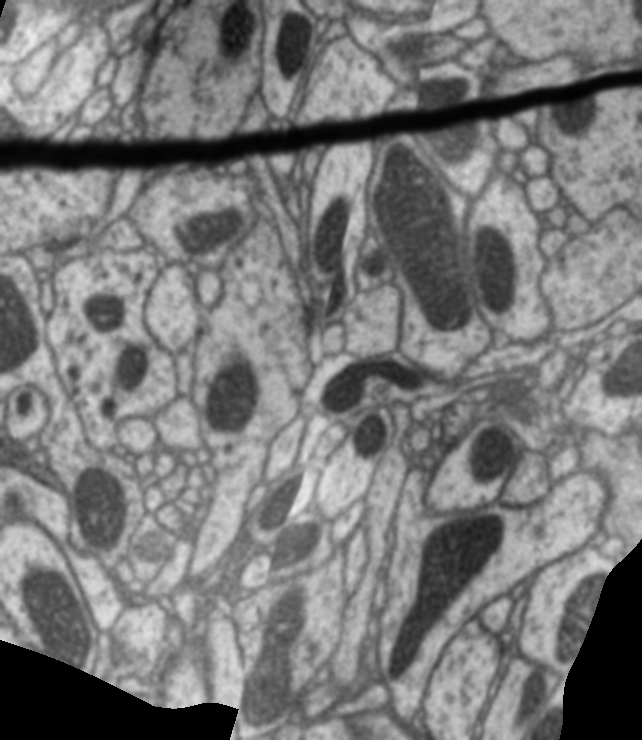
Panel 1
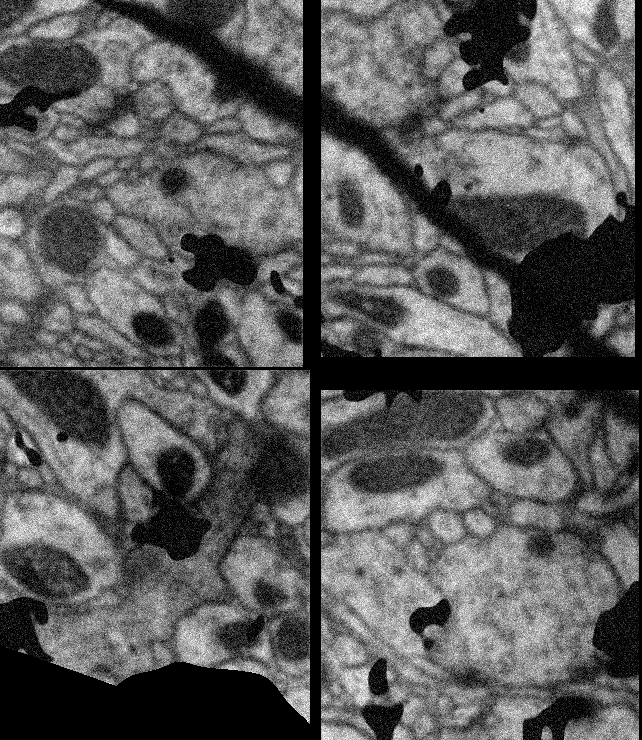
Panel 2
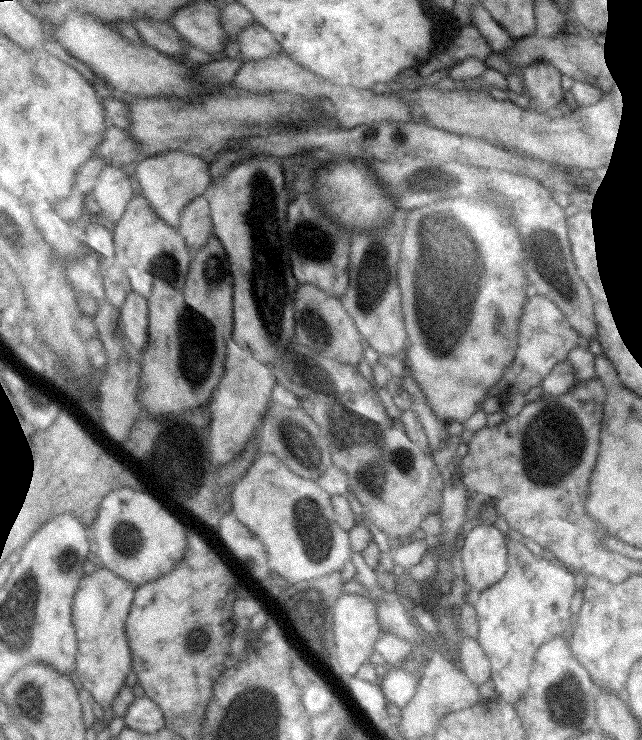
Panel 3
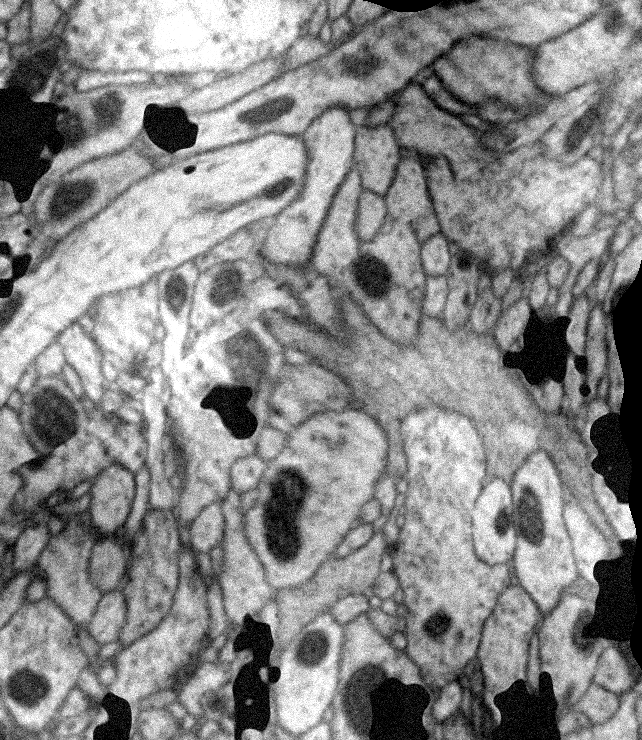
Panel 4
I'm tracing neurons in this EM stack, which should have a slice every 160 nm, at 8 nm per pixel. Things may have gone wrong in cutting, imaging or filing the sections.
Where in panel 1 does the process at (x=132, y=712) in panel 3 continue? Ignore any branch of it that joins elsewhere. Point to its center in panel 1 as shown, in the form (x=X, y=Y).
(x=495, y=618)

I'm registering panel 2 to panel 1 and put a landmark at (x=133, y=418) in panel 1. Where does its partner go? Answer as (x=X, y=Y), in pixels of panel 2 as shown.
(x=159, y=93)

